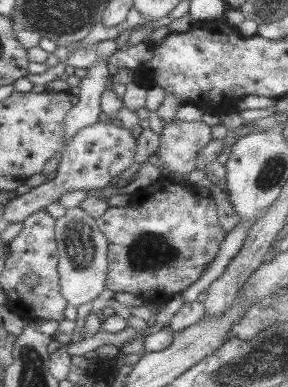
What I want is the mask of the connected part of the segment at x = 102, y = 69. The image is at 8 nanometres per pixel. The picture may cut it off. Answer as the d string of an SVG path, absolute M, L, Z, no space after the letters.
M97 61L87 69L87 74L81 80L78 96L79 102L67 115L64 131L66 132L66 146L72 138L86 126L95 124L99 118L100 98L107 88L107 77L110 76L107 62Z

